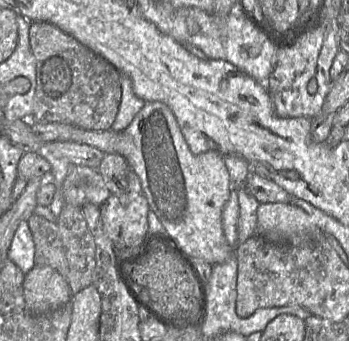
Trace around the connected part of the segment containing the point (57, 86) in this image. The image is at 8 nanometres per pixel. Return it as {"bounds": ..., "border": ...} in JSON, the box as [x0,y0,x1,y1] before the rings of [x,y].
{"bounds":[29,21,121,130],"border":[[[33,21],[29,41],[36,59],[34,122],[65,123],[84,130],[111,130],[121,101],[120,72],[57,26]]]}

